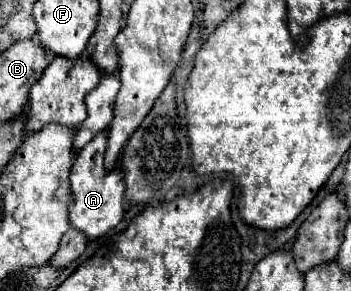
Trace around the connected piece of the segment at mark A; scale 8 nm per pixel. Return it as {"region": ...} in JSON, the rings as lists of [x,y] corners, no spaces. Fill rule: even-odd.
{"region":[[[107,132],[97,134],[75,158],[71,168],[71,206],[69,206],[69,222],[75,230],[83,232],[87,240],[97,240],[111,232],[123,220],[123,178],[119,178],[119,164],[115,170],[105,172],[103,168],[103,150],[107,144]]]}

